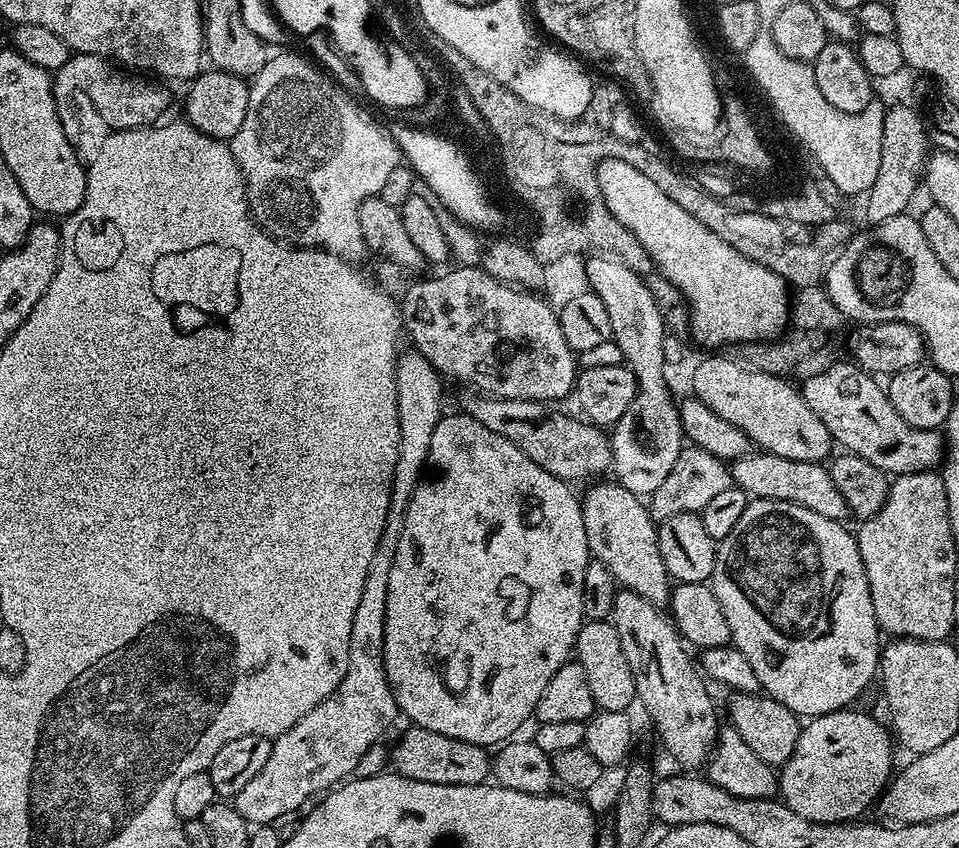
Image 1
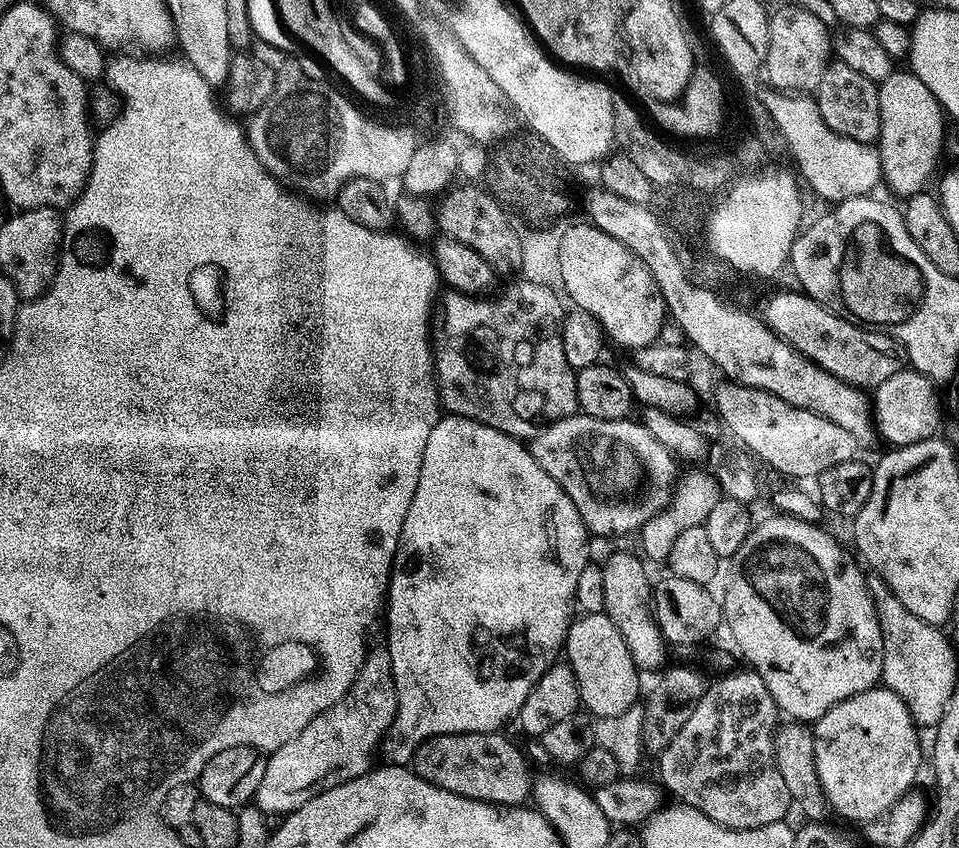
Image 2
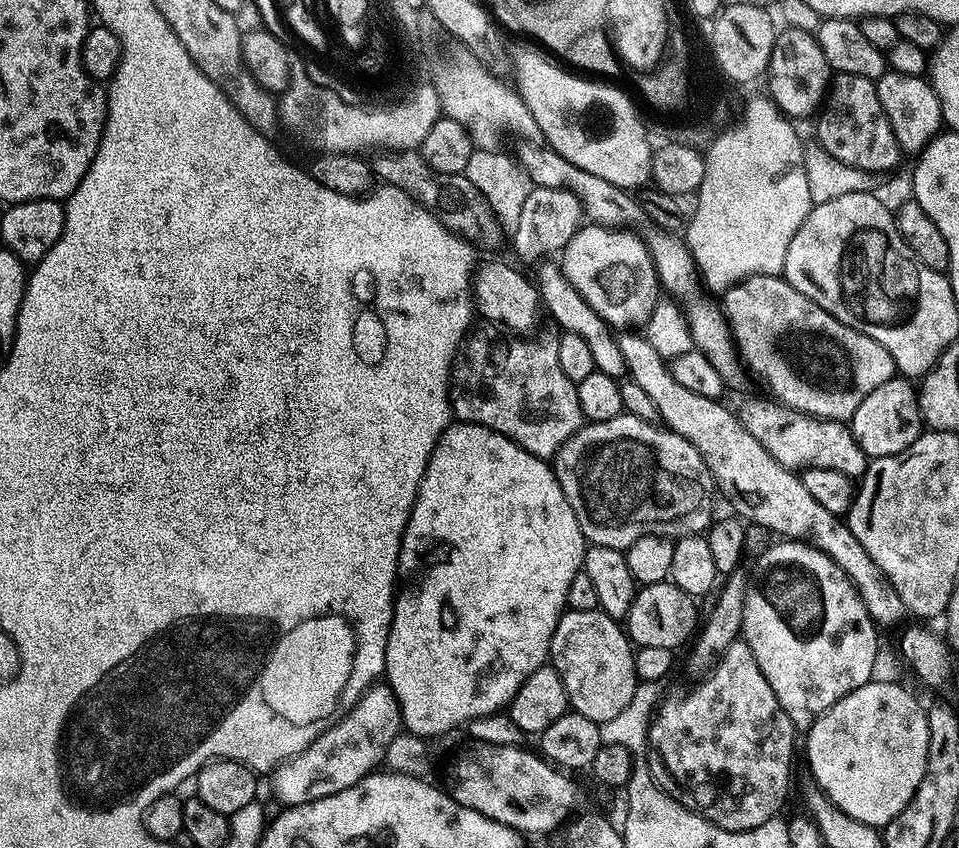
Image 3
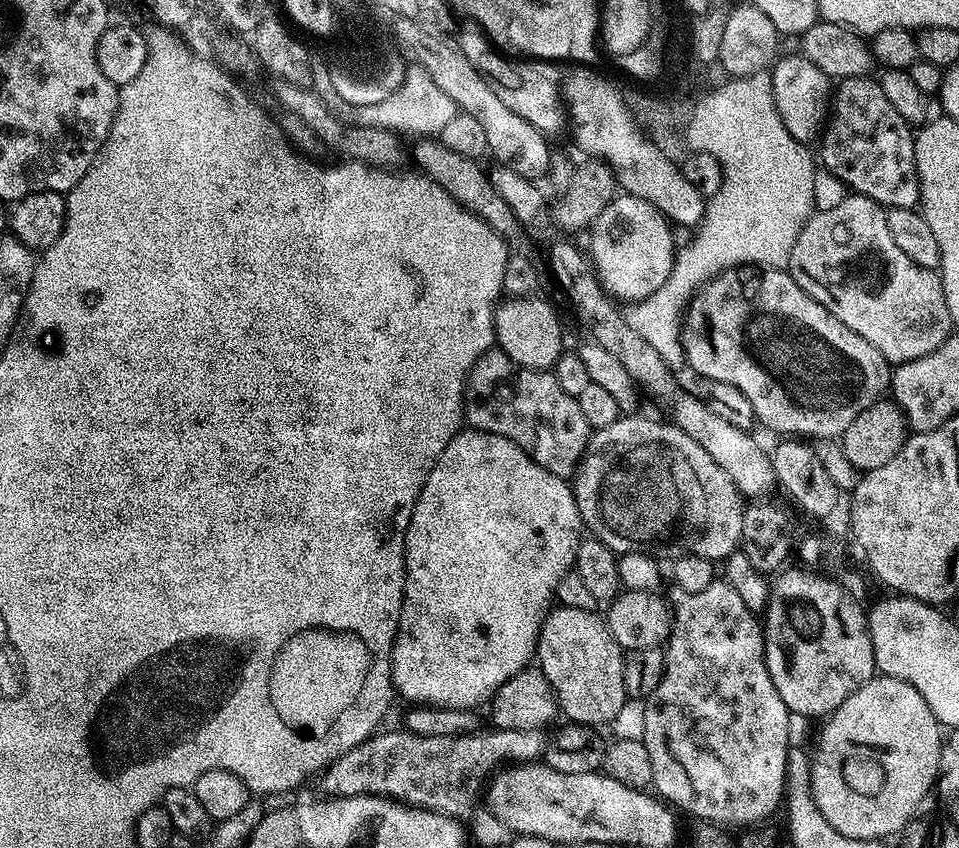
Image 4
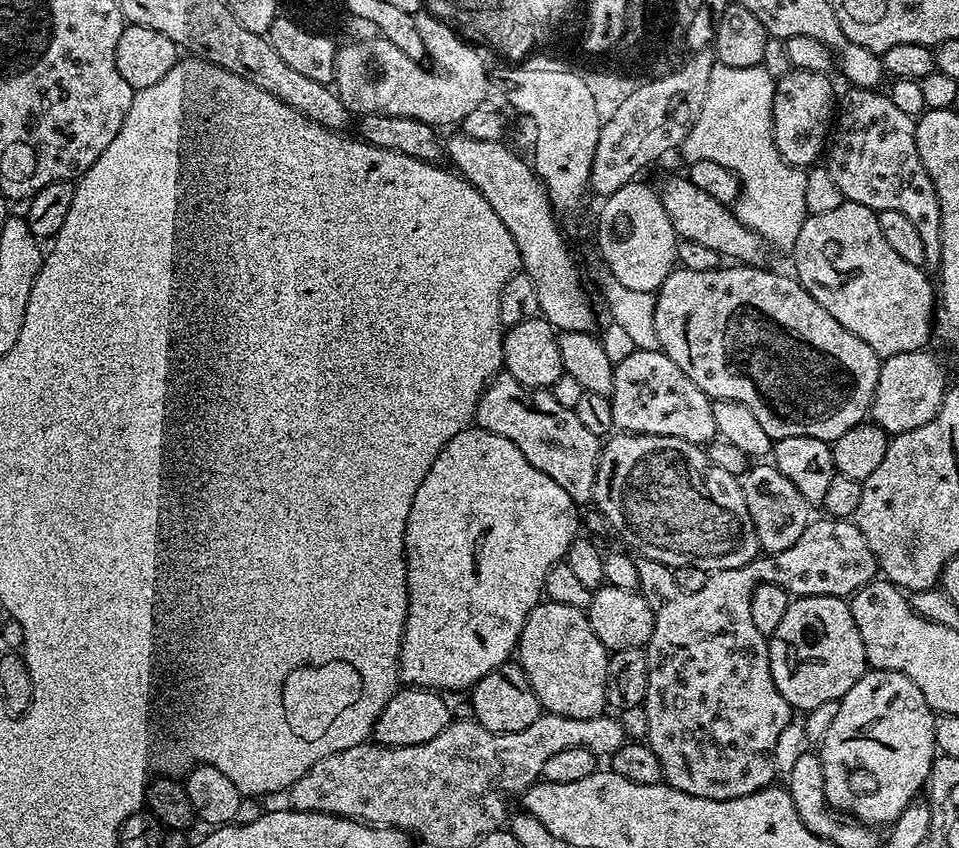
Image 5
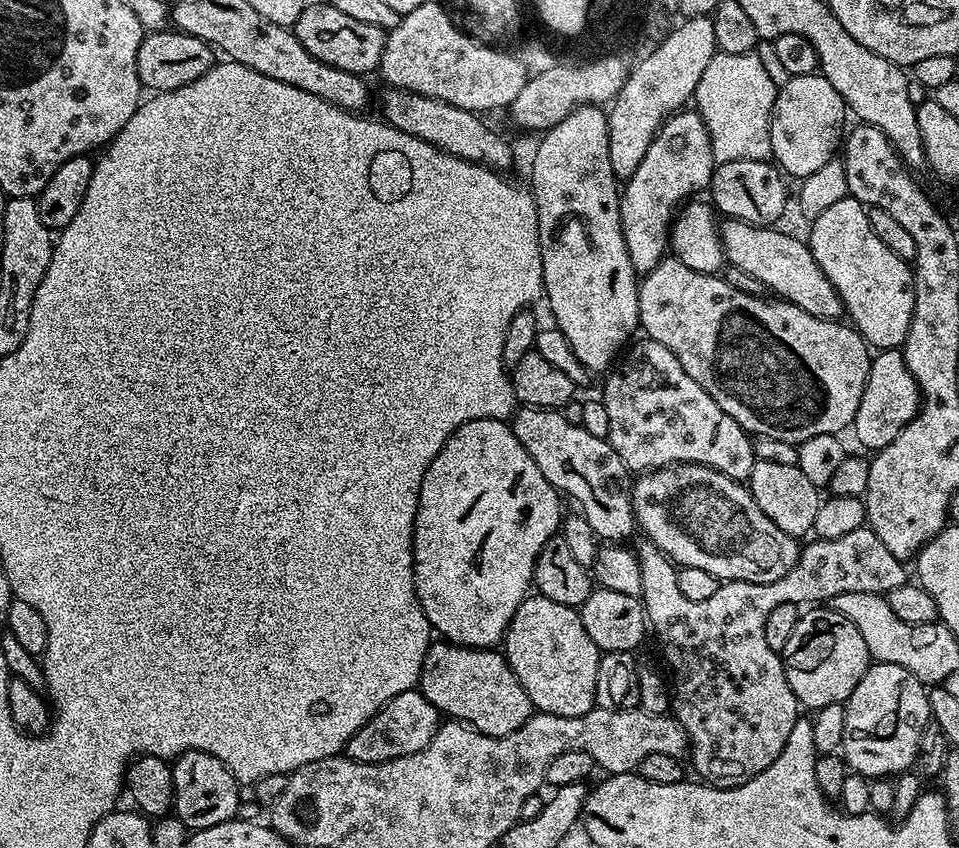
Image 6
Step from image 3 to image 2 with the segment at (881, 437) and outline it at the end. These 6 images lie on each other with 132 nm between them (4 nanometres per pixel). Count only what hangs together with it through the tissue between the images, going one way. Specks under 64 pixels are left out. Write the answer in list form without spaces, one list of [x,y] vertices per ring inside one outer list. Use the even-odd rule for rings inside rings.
[[[901,368],[886,378],[885,382],[874,389],[874,416],[878,421],[879,435],[883,439],[885,437],[890,442],[889,445],[897,447],[933,439],[939,433],[937,430],[942,416],[940,400],[936,391],[938,390],[935,383],[913,368]]]

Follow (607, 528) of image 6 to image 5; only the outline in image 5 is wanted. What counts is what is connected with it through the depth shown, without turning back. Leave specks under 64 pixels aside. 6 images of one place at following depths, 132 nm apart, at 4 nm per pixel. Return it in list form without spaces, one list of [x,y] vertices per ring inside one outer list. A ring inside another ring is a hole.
[[[504,370],[498,374],[498,382],[489,380],[484,387],[484,393],[481,394],[476,407],[475,423],[494,434],[502,434],[502,438],[510,438],[510,442],[514,442],[514,446],[518,446],[518,450],[526,454],[530,466],[554,478],[554,482],[558,482],[558,486],[562,486],[562,490],[566,490],[566,494],[570,494],[570,498],[576,501],[577,505],[584,506],[584,503],[589,503],[592,500],[600,461],[601,437],[590,434],[590,430],[582,426],[576,409],[558,406],[558,402],[556,404],[550,402],[550,414],[538,414],[538,420],[532,418],[526,424],[524,418],[520,420],[520,424],[518,420],[506,420],[506,394],[508,394],[508,384]]]

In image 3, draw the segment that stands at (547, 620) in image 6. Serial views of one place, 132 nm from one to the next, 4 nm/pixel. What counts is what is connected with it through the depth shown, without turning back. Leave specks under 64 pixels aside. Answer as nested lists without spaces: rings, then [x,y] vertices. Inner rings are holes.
[[[599,610],[565,611],[554,630],[550,660],[560,671],[571,711],[590,718],[596,724],[610,722],[610,718],[615,718],[630,703],[630,698],[634,698],[634,690],[638,683],[634,645],[628,639],[627,631],[605,612]]]

